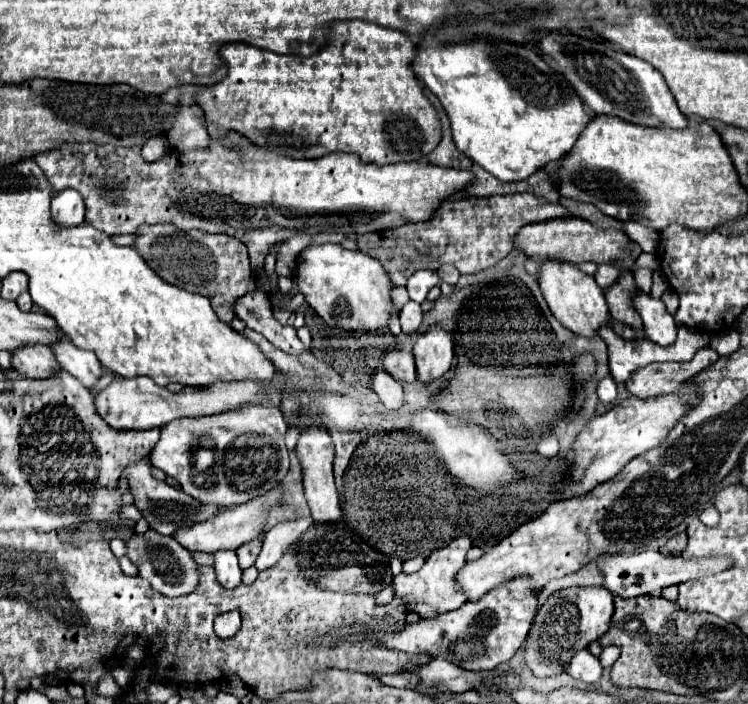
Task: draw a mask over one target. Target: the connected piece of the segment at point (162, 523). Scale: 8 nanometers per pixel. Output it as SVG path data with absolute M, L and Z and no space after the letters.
M141 458L137 462L131 462L123 468L121 476L125 476L129 480L129 492L133 494L135 498L135 506L139 508L139 512L143 514L143 518L149 522L149 526L161 534L175 534L179 528L185 528L185 526L193 526L197 522L203 522L205 518L213 516L219 508L213 506L213 504L201 504L197 502L195 498L187 496L183 490L177 490L177 488L171 488L167 482L161 482L161 480L155 480L153 474L151 474L151 462L149 458Z

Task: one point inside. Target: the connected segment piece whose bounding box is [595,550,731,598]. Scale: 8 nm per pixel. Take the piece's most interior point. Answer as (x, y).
(645, 572)

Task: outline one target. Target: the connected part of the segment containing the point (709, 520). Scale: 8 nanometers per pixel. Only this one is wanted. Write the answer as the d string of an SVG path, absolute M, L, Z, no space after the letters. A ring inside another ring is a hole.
M714 506L706 508L699 515L699 519L701 520L701 522L709 527L715 526L719 521L719 517L719 512L716 510Z

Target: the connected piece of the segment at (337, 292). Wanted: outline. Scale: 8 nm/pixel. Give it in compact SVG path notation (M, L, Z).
M309 244L301 254L297 256L297 286L299 292L305 296L307 304L333 328L345 328L345 330L381 330L387 326L389 314L393 312L389 288L391 288L391 278L385 274L385 268L375 260L369 258L363 252L351 252L343 248L341 244Z

